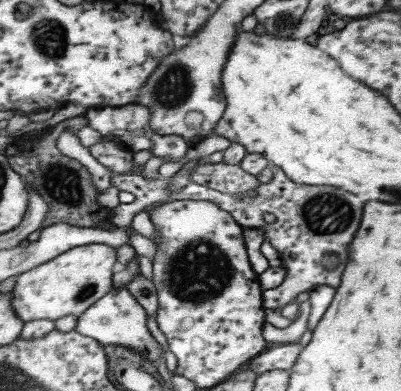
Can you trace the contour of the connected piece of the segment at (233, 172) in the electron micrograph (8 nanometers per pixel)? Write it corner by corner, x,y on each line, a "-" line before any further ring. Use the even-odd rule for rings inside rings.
201,159
196,170
190,174
190,180
230,194
252,192
260,185
260,180
253,173
246,172
240,165
226,164
223,160
209,163

